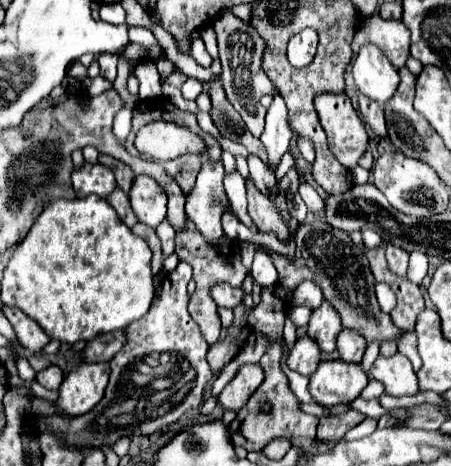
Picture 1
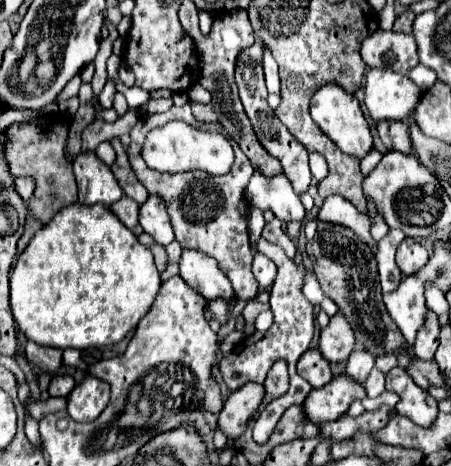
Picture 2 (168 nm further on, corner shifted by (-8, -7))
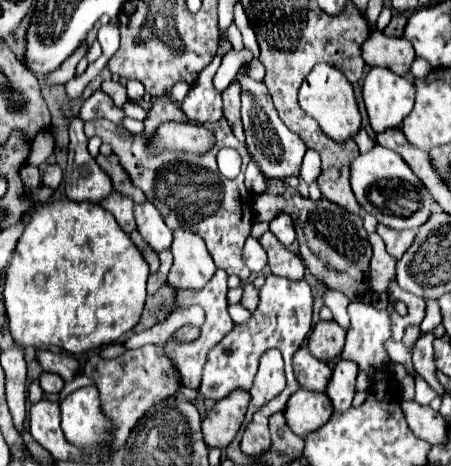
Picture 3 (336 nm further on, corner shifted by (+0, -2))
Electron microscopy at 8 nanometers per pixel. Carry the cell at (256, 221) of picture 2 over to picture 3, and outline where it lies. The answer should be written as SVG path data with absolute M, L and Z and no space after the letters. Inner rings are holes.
M248 237L246 239L246 245L244 245L244 263L248 265L250 271L254 273L260 273L264 267L266 267L266 251L262 249L262 245Z

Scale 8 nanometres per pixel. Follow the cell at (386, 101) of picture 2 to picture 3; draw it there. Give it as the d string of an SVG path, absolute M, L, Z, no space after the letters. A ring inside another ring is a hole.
M372 67L362 87L364 105L370 125L376 133L400 127L414 107L414 85L408 77L400 77L388 69Z

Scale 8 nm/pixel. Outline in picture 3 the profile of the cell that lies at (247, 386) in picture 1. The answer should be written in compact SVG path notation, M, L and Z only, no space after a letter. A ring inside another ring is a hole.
M236 389L214 405L214 409L202 421L202 433L208 447L226 449L232 443L244 421L248 403L250 393Z

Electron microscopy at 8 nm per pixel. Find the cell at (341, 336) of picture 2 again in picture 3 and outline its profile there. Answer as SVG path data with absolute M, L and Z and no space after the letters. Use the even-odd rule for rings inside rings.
M318 321L308 337L308 349L316 359L328 363L340 355L344 339L346 331L336 321Z

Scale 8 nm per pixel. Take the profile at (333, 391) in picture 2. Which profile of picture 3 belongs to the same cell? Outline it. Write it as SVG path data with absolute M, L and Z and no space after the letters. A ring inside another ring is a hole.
M298 389L296 395L288 399L284 409L288 427L300 437L320 429L332 417L332 413L334 409L326 393L312 393L306 389Z

